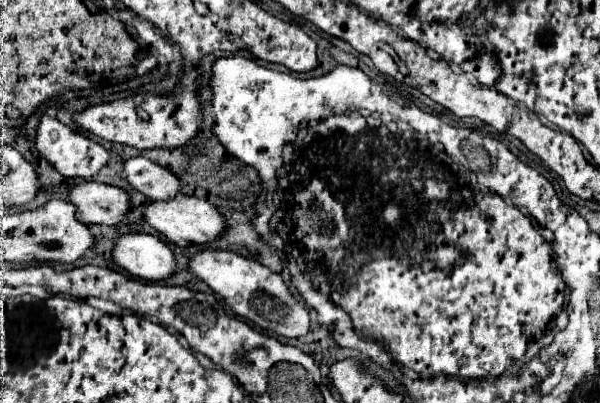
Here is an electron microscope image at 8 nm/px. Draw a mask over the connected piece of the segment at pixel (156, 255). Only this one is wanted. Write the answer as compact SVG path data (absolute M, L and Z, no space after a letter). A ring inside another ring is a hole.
M128 234L114 246L114 262L132 276L146 280L166 280L176 274L176 256L168 242L152 234Z

